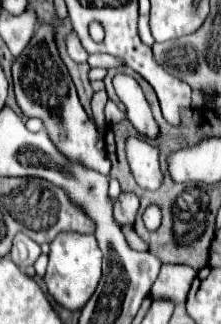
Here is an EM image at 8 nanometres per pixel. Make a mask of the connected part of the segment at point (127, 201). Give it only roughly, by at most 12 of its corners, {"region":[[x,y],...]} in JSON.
{"region":[[121,193],[113,216],[119,225],[133,224],[139,211],[139,197]]}

